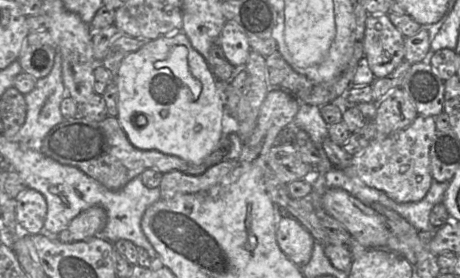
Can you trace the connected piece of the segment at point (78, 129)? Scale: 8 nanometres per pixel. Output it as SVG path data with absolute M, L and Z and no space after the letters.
M75 116L63 118L59 124L55 125L42 140L39 151L63 165L80 169L108 189L118 190L133 178L139 177L146 169L154 169L162 175L170 171L180 171L192 176L203 174L209 167L227 158L231 132L233 130L223 127L217 148L201 165L193 165L174 155L134 147L121 128L117 117L107 116L97 121Z

